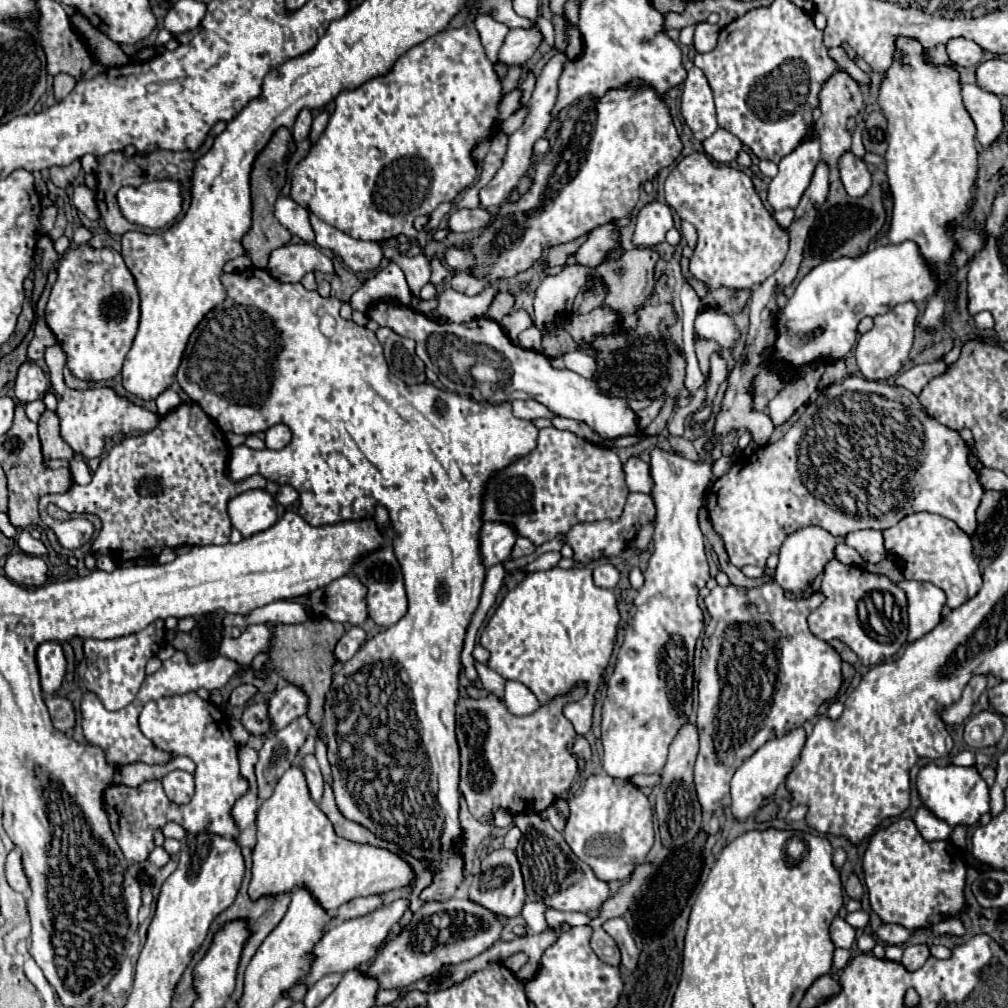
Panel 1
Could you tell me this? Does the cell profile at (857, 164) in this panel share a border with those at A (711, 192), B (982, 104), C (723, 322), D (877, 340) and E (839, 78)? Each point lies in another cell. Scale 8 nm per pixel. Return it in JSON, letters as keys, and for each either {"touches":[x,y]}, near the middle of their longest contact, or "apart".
{"A":"apart","B":"apart","C":"apart","D":"apart","E":{"touches":[841,159]}}

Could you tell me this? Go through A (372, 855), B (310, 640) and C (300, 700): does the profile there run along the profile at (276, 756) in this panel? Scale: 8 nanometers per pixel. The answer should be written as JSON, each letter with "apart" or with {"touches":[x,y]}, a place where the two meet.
{"A":{"touches":[276,781]},"B":{"touches":[311,722]},"C":{"touches":[289,722]}}

